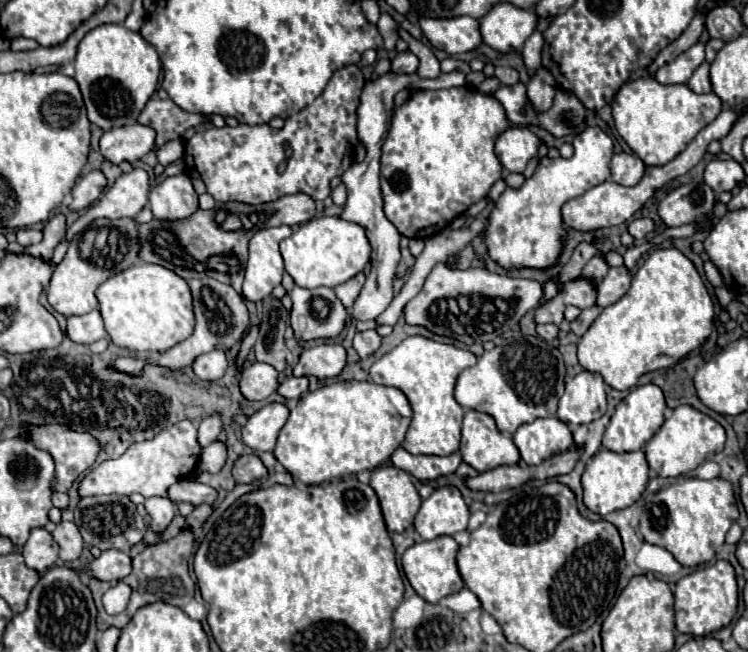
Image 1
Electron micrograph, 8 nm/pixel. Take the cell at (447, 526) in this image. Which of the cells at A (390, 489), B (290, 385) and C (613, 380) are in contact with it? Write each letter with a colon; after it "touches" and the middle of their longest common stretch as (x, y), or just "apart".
A: touches (415, 514)
B: apart
C: apart

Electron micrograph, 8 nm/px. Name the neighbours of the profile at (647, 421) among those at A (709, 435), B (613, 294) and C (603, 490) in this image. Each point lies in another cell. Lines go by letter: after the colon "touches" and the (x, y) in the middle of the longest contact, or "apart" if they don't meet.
A: touches (656, 431)
B: apart
C: touches (621, 452)

